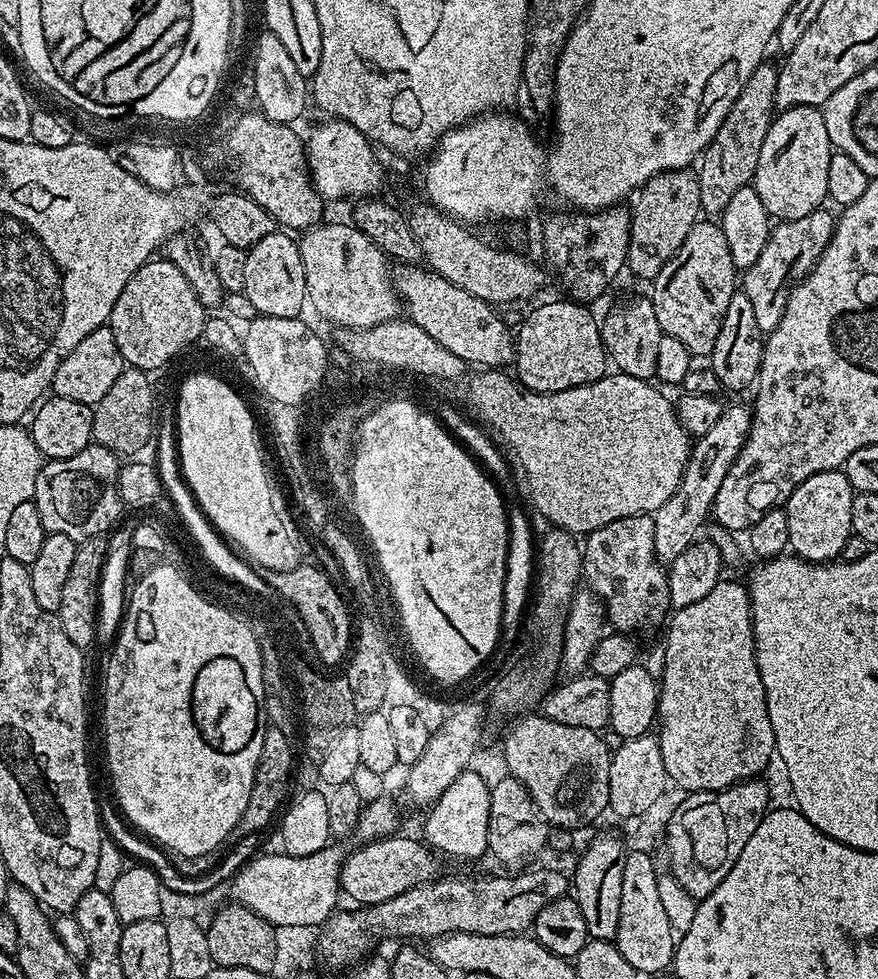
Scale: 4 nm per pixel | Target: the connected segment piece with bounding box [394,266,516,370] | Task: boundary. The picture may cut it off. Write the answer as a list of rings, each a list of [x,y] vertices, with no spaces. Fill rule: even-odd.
[[[424,266],[397,267],[394,272],[394,283],[396,295],[402,301],[403,315],[418,326],[422,326],[422,330],[426,330],[426,334],[430,334],[434,342],[446,346],[450,354],[458,354],[458,358],[462,358],[465,365],[481,364],[479,367],[484,370],[500,370],[513,363],[516,355],[513,329],[508,329],[507,322],[496,313],[499,311],[493,305],[486,303],[482,298],[474,298],[474,294],[462,290],[462,286],[446,282],[446,278]]]

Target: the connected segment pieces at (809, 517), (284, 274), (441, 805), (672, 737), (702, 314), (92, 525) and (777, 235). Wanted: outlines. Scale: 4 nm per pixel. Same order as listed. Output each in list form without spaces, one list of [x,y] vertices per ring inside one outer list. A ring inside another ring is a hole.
[[[843,470],[819,472],[806,478],[806,482],[794,489],[786,502],[789,518],[788,548],[801,560],[808,560],[811,564],[835,561],[842,546],[846,546],[846,538],[853,535],[850,522],[853,495],[850,482]]]
[[[284,230],[266,234],[262,242],[247,249],[245,286],[243,294],[250,300],[254,310],[270,318],[297,319],[306,308],[306,274],[302,270],[302,254],[299,243]]]
[[[475,770],[458,774],[453,784],[442,790],[435,804],[427,809],[423,836],[427,847],[441,857],[457,856],[460,860],[476,860],[480,855],[485,855],[488,852],[491,793],[489,781],[484,781]]]
[[[721,578],[704,598],[693,602],[685,608],[675,609],[667,621],[668,637],[664,644],[664,669],[658,672],[658,687],[660,690],[660,703],[658,705],[658,739],[668,772],[669,781],[673,785],[681,784],[688,792],[720,792],[731,784],[739,784],[761,775],[760,771],[774,760],[776,739],[774,726],[770,726],[770,710],[766,710],[766,690],[762,686],[762,674],[758,674],[756,661],[756,647],[754,646],[754,630],[752,629],[752,603],[748,597],[747,587],[736,580]]]
[[[708,218],[696,223],[690,234],[686,234],[686,242],[682,242],[674,258],[670,258],[666,266],[658,270],[658,274],[650,282],[650,288],[650,299],[661,332],[678,338],[678,342],[682,342],[682,346],[686,346],[693,357],[711,357],[718,330],[722,330],[722,318],[726,318],[726,306],[730,306],[730,298],[738,290],[738,269],[734,266],[734,258],[730,258],[730,242],[726,242],[726,234],[722,234],[719,223]]]
[[[95,442],[74,454],[74,458],[48,460],[36,479],[34,497],[45,533],[66,534],[66,538],[77,542],[107,533],[122,516],[116,489],[121,467],[122,460],[117,453]]]
[[[827,207],[815,208],[806,218],[782,220],[773,227],[766,246],[762,246],[762,255],[754,266],[743,269],[742,290],[750,298],[750,307],[754,309],[754,318],[758,321],[758,330],[769,333],[782,322],[782,310],[786,310],[788,295],[792,289],[812,271],[818,258],[826,250],[836,228],[837,217],[827,212]]]

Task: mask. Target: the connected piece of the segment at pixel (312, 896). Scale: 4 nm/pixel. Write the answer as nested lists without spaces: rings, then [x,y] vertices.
[[[329,846],[318,850],[318,854],[306,854],[305,856],[285,856],[260,854],[248,861],[239,872],[236,873],[232,883],[232,893],[235,903],[254,910],[267,924],[273,928],[314,927],[319,929],[328,923],[329,916],[333,915],[337,907],[336,899],[341,899],[340,868],[346,857],[345,849]]]

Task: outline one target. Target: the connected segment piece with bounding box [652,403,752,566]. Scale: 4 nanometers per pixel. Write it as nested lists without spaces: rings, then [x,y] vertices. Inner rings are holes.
[[[746,403],[728,404],[723,414],[714,422],[714,427],[707,434],[695,437],[692,453],[688,455],[686,470],[678,490],[662,502],[662,506],[652,516],[654,522],[654,550],[661,564],[669,566],[680,554],[698,540],[702,529],[710,520],[712,503],[722,486],[722,478],[734,466],[734,458],[742,450],[752,425],[752,410]]]

